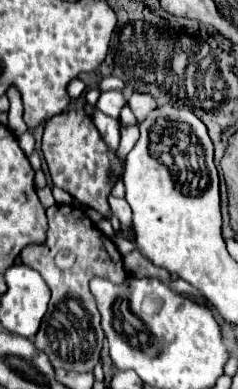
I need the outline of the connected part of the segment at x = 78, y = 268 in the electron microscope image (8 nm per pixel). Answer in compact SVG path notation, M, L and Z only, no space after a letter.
M52 205L46 215L50 225L46 243L28 245L20 253L20 259L24 257L24 265L36 269L52 291L46 317L34 337L34 345L50 357L54 369L92 373L100 361L104 331L100 327L100 313L88 283L92 277L102 277L116 285L122 283L126 279L122 253L98 227L94 227L92 219L82 209L74 205Z

